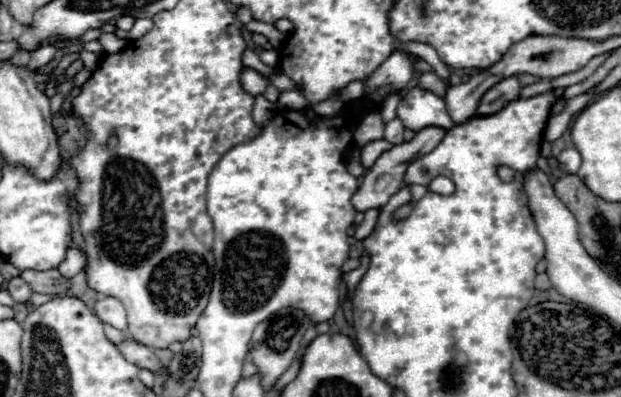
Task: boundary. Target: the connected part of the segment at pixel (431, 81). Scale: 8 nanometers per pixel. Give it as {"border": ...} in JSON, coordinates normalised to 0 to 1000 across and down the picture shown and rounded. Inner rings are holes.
{"border":[[[689,181],[689,186],[680,186],[676,196],[673,196],[673,217],[680,222],[680,227],[689,227],[689,232],[699,232],[702,242],[715,242],[718,237],[718,212],[699,186],[699,181]]]}

